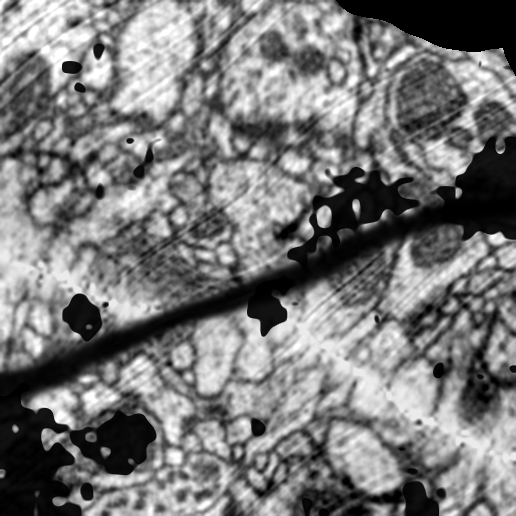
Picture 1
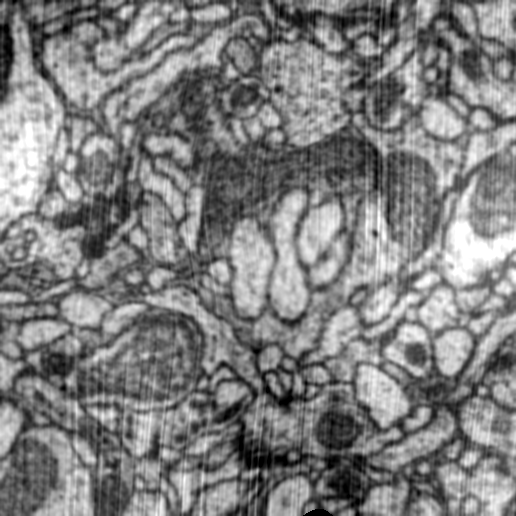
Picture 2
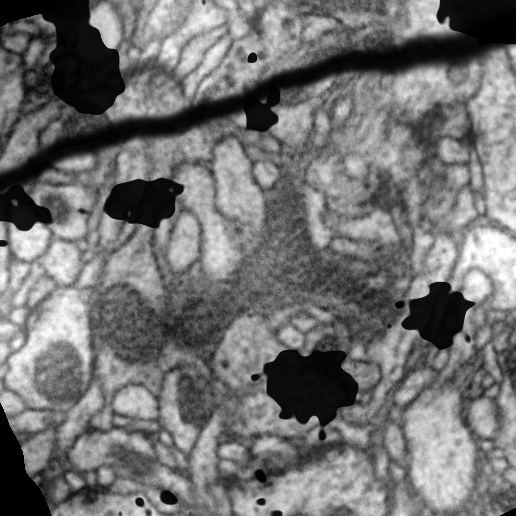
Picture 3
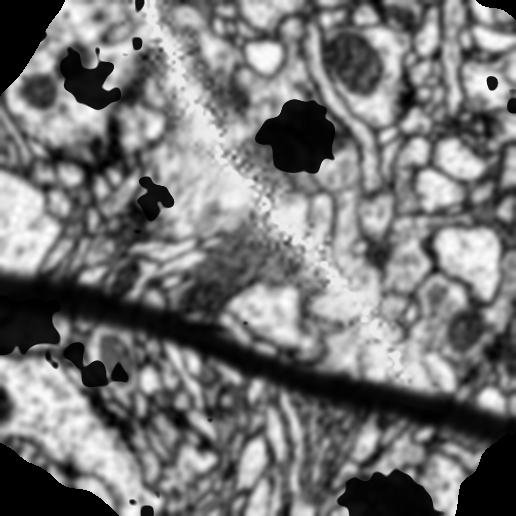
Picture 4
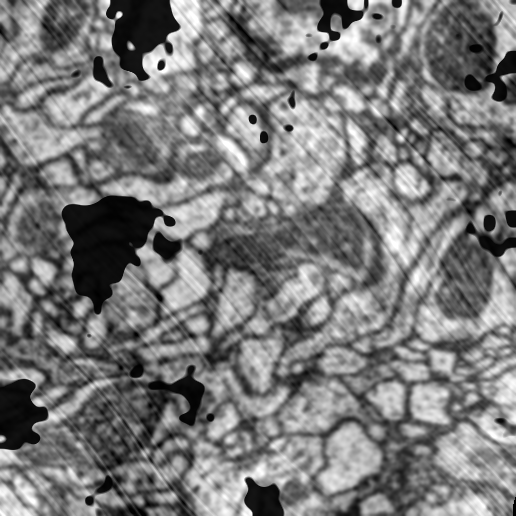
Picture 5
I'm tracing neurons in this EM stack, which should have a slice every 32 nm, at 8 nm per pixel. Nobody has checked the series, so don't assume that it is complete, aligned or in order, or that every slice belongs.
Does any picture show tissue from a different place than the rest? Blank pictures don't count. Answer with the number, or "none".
none

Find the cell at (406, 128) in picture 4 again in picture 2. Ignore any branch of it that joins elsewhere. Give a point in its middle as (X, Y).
(465, 299)

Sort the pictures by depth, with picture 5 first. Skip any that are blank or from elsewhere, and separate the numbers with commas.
5, 4, 2, 3, 1

